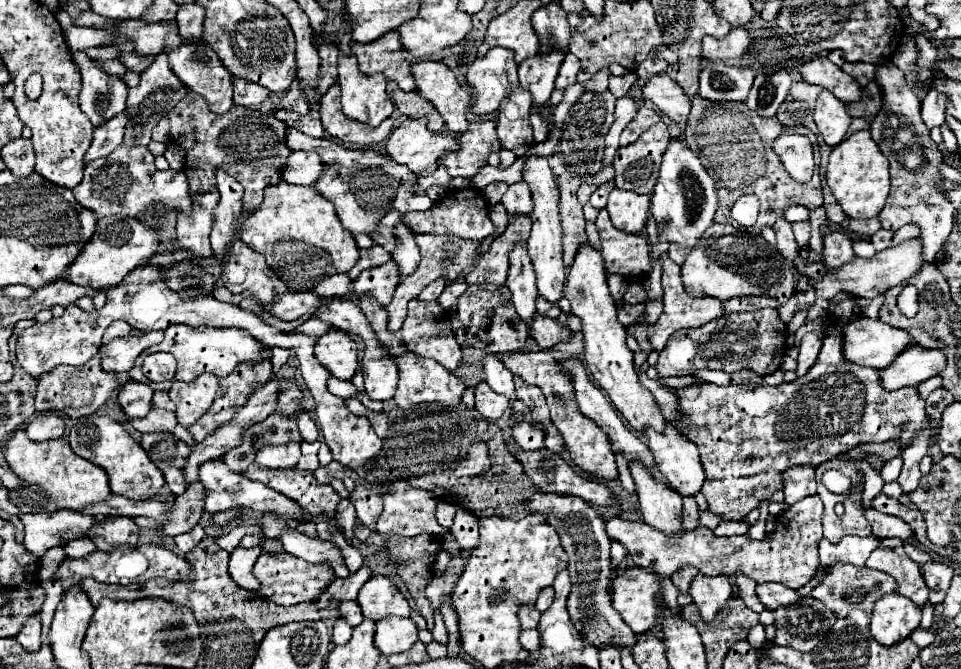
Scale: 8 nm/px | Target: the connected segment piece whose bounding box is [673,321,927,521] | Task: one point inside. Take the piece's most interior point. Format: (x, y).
(747, 435)

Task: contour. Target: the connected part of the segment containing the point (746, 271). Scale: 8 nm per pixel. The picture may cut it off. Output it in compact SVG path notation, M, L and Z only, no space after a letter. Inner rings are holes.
M715 225L707 231L703 243L693 247L681 265L683 287L693 297L715 297L727 301L733 297L775 297L779 305L787 303L797 287L797 271L791 261L783 259L761 235L753 235L731 225ZM759 277L757 283L751 279Z

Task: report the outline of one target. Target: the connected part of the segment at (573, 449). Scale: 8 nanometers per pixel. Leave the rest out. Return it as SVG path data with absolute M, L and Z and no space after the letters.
M517 351L517 353L499 353L497 359L513 373L519 375L525 383L537 385L545 397L547 397L547 405L551 411L551 421L557 427L557 431L563 437L563 443L567 447L567 451L571 453L573 463L583 469L585 473L603 479L603 481L611 481L619 477L617 465L615 465L615 457L611 453L611 445L607 441L607 435L601 431L601 427L597 427L591 419L585 419L579 411L577 411L577 403L573 399L573 387L569 387L569 379L565 379L561 375L561 365L559 361L555 361L555 357L549 351L537 351L537 353L527 353L527 351Z

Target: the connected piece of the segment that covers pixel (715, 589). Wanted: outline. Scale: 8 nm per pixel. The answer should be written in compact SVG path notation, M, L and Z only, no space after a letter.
M697 575L689 587L689 593L693 597L693 603L699 607L701 617L705 621L713 619L717 611L725 605L727 599L731 599L731 583L727 577L709 577L709 575Z

